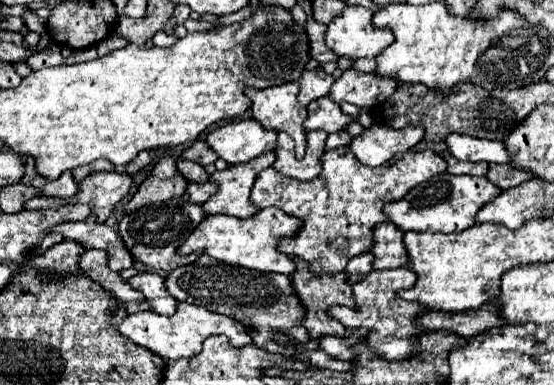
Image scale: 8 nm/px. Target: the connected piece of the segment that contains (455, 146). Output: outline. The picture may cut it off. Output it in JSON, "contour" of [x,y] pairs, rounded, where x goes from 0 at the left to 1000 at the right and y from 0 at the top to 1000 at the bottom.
{"contour":[[[809,348],[801,358],[812,400],[845,421],[917,421],[921,405],[906,369],[848,358],[838,348]]]}

